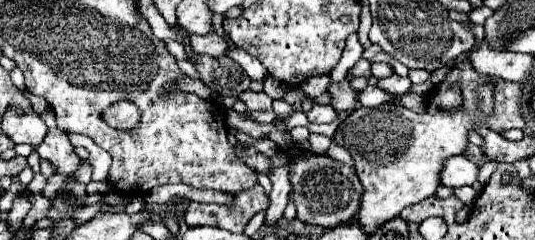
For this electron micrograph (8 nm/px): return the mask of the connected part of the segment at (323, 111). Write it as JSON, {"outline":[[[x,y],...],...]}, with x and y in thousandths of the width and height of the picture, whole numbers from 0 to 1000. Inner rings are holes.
{"outline":[[[585,429],[581,463],[574,463],[570,479],[581,513],[619,513],[630,496],[630,471],[626,454],[619,454],[619,438],[593,438],[593,429]]]}

